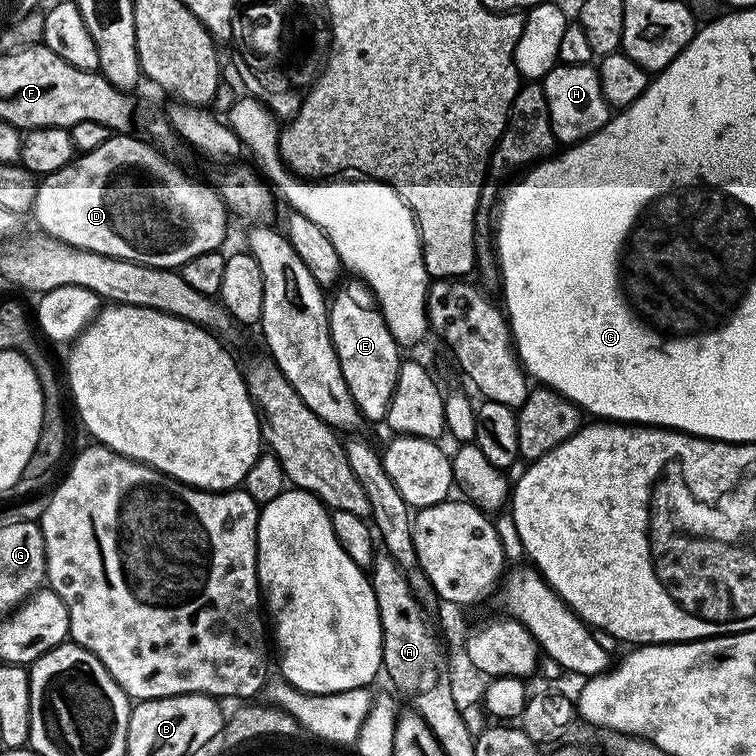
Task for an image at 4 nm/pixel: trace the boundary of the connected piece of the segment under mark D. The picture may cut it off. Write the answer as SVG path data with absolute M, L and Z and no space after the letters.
M109 135L98 150L77 155L62 170L43 177L36 185L36 197L30 209L30 216L40 227L37 229L61 244L155 268L178 270L190 258L198 258L198 254L221 251L228 236L230 213L219 193L187 176L171 155L134 135Z

